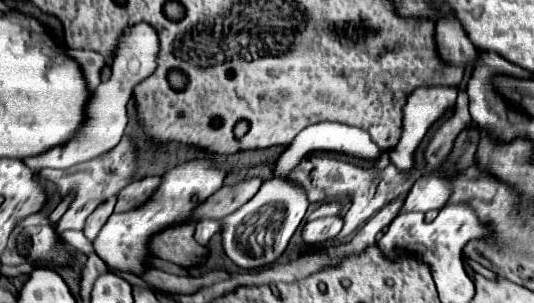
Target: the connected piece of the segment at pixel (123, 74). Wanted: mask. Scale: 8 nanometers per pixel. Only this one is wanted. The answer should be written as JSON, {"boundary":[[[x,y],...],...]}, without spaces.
{"boundary":[[[135,23],[129,29],[125,29],[113,51],[111,79],[107,83],[101,83],[97,89],[93,89],[89,105],[87,105],[87,119],[83,123],[81,131],[77,133],[77,137],[73,141],[69,141],[67,145],[53,147],[51,151],[47,151],[39,157],[25,159],[25,165],[29,165],[31,171],[35,171],[35,173],[45,167],[69,169],[77,163],[89,161],[89,159],[109,151],[111,147],[115,147],[127,125],[127,101],[131,99],[135,85],[139,85],[139,81],[143,81],[143,77],[153,75],[153,71],[157,69],[157,59],[159,59],[159,35],[153,25]]]}

